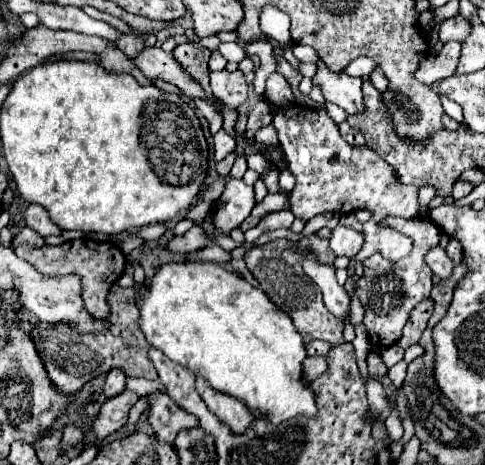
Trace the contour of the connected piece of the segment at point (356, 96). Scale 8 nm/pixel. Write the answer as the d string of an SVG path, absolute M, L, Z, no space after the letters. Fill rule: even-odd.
M319 62L313 82L321 86L327 102L341 106L347 114L355 114L363 110L361 78L351 78L343 72L331 72L323 62Z

